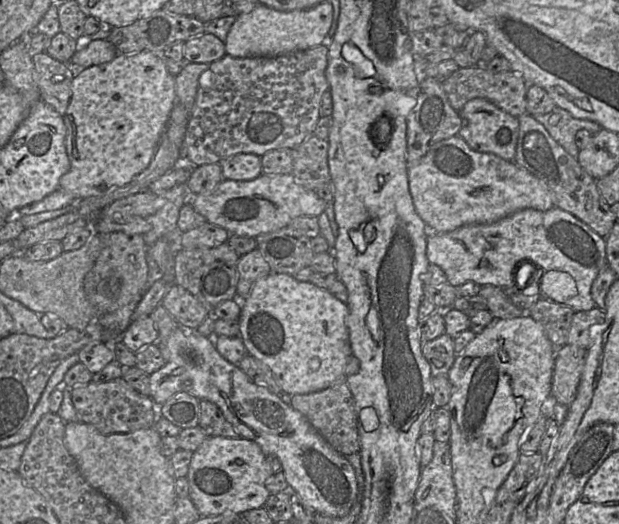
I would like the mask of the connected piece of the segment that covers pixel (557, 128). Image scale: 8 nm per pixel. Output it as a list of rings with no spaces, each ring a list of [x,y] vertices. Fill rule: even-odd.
[[[555,106],[555,108],[547,114],[535,115],[533,117],[541,123],[550,136],[576,160],[580,151],[580,148],[578,148],[575,142],[576,133],[581,129],[585,129],[595,134],[602,129],[598,123],[586,119],[577,119],[567,110],[558,106]],[[553,114],[561,115],[561,120],[557,125],[550,124],[549,120]]]

